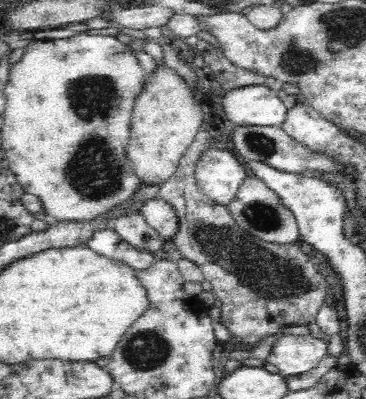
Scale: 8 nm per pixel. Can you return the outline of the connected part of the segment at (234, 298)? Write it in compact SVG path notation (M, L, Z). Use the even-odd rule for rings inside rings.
M200 129L180 159L178 170L163 184L158 198L170 203L180 217L180 232L172 242L181 258L191 260L204 273L205 280L216 288L212 293L222 302L220 316L233 338L234 350L250 350L250 346L282 328L304 326L316 318L320 307L329 302L326 276L312 263L307 251L294 244L266 242L240 228L227 205L216 204L197 185L196 161L207 152L214 136Z

